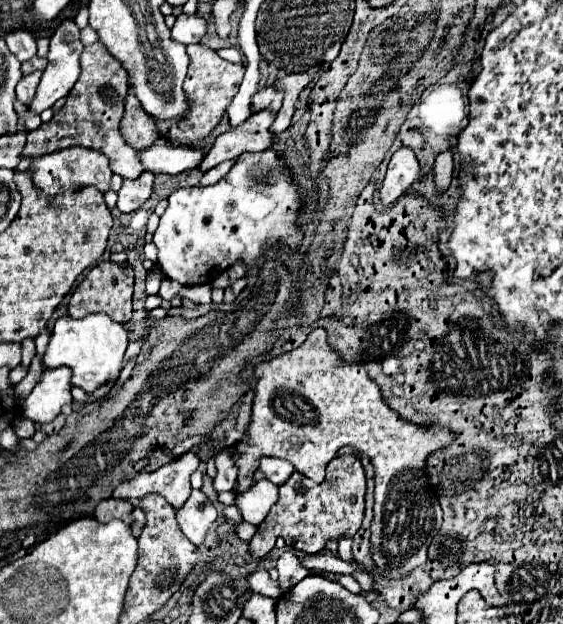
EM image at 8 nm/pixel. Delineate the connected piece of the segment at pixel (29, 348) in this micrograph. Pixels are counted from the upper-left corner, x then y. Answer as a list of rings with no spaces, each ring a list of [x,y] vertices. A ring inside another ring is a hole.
[[[27,337],[23,343],[21,343],[21,347],[23,347],[23,359],[21,359],[21,365],[29,365],[31,363],[31,359],[35,357],[35,339],[33,337]]]

